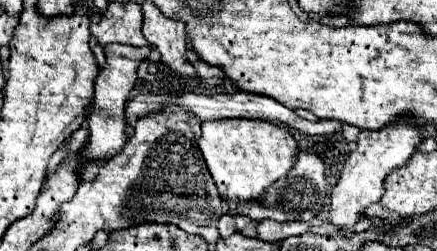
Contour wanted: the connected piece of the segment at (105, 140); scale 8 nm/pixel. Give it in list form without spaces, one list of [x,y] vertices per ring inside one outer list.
[[[109,44],[105,46],[105,56],[107,62],[101,68],[97,80],[95,80],[95,100],[93,100],[93,110],[89,116],[89,122],[85,124],[89,130],[89,142],[83,152],[83,160],[97,160],[97,158],[111,158],[115,156],[123,144],[125,144],[125,102],[129,100],[129,92],[135,86],[137,80],[137,68],[143,58],[149,56],[149,48],[133,48],[125,44]]]

